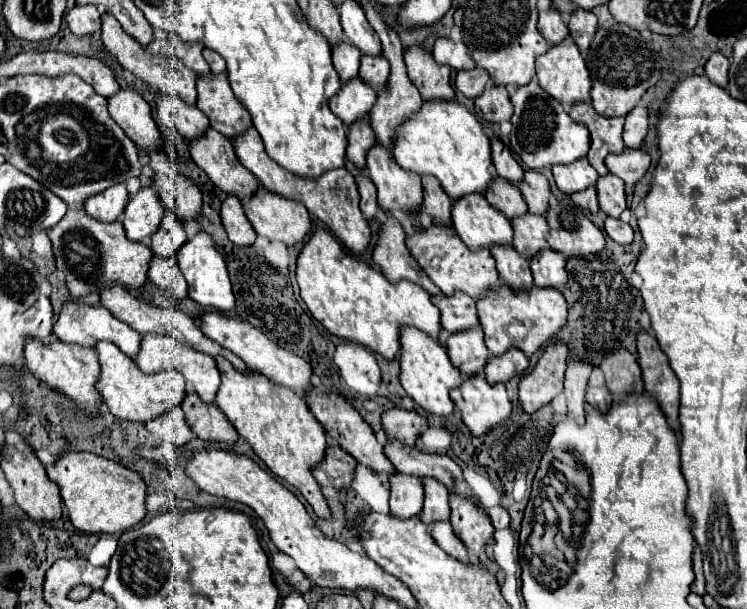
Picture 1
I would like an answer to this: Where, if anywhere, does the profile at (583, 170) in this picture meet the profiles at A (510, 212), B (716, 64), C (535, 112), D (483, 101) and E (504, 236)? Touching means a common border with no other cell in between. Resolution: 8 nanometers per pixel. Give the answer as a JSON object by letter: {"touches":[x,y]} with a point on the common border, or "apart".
{"A":"apart","B":"apart","C":{"touches":[568,163]},"D":"apart","E":"apart"}

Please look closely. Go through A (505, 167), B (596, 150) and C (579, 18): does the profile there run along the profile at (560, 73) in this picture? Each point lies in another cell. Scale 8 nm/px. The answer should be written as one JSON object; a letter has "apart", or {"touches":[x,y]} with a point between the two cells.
{"A":"apart","B":{"touches":[579,103]},"C":{"touches":[576,45]}}

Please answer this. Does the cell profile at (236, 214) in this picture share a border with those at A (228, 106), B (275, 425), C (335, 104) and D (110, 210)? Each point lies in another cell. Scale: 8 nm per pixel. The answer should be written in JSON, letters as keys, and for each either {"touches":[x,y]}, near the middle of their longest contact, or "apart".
{"A":"apart","B":"apart","C":"apart","D":"apart"}

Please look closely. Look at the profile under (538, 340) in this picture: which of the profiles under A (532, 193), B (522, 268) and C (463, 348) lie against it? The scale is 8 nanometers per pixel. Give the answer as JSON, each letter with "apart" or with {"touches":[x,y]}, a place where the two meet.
{"A":"apart","B":{"touches":[516,290]},"C":{"touches":[484,341]}}

